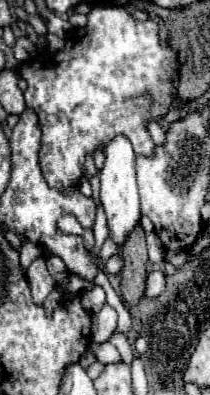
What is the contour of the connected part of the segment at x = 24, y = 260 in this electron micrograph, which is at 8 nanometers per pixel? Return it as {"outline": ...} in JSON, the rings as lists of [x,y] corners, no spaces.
{"outline":[[[24,240],[20,249],[20,264],[24,275],[27,267],[36,259],[43,255],[42,249],[28,240]]]}

